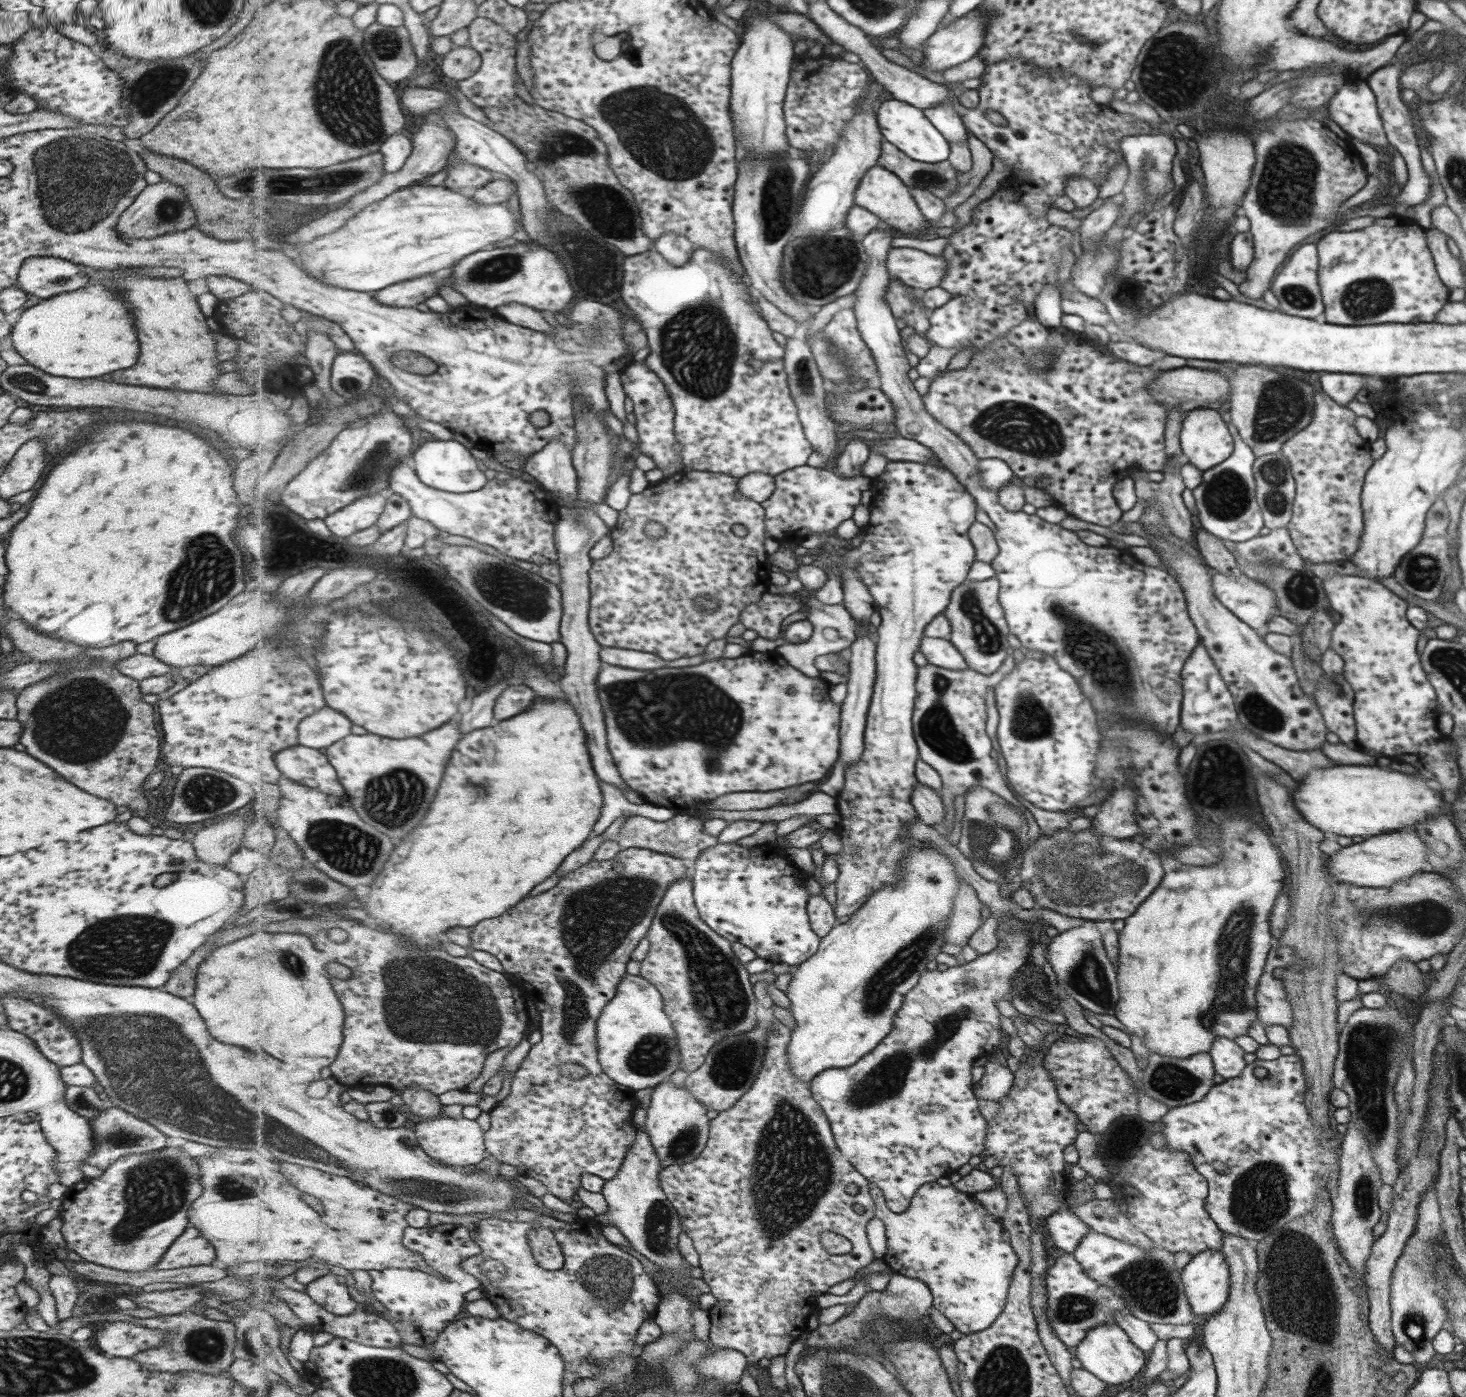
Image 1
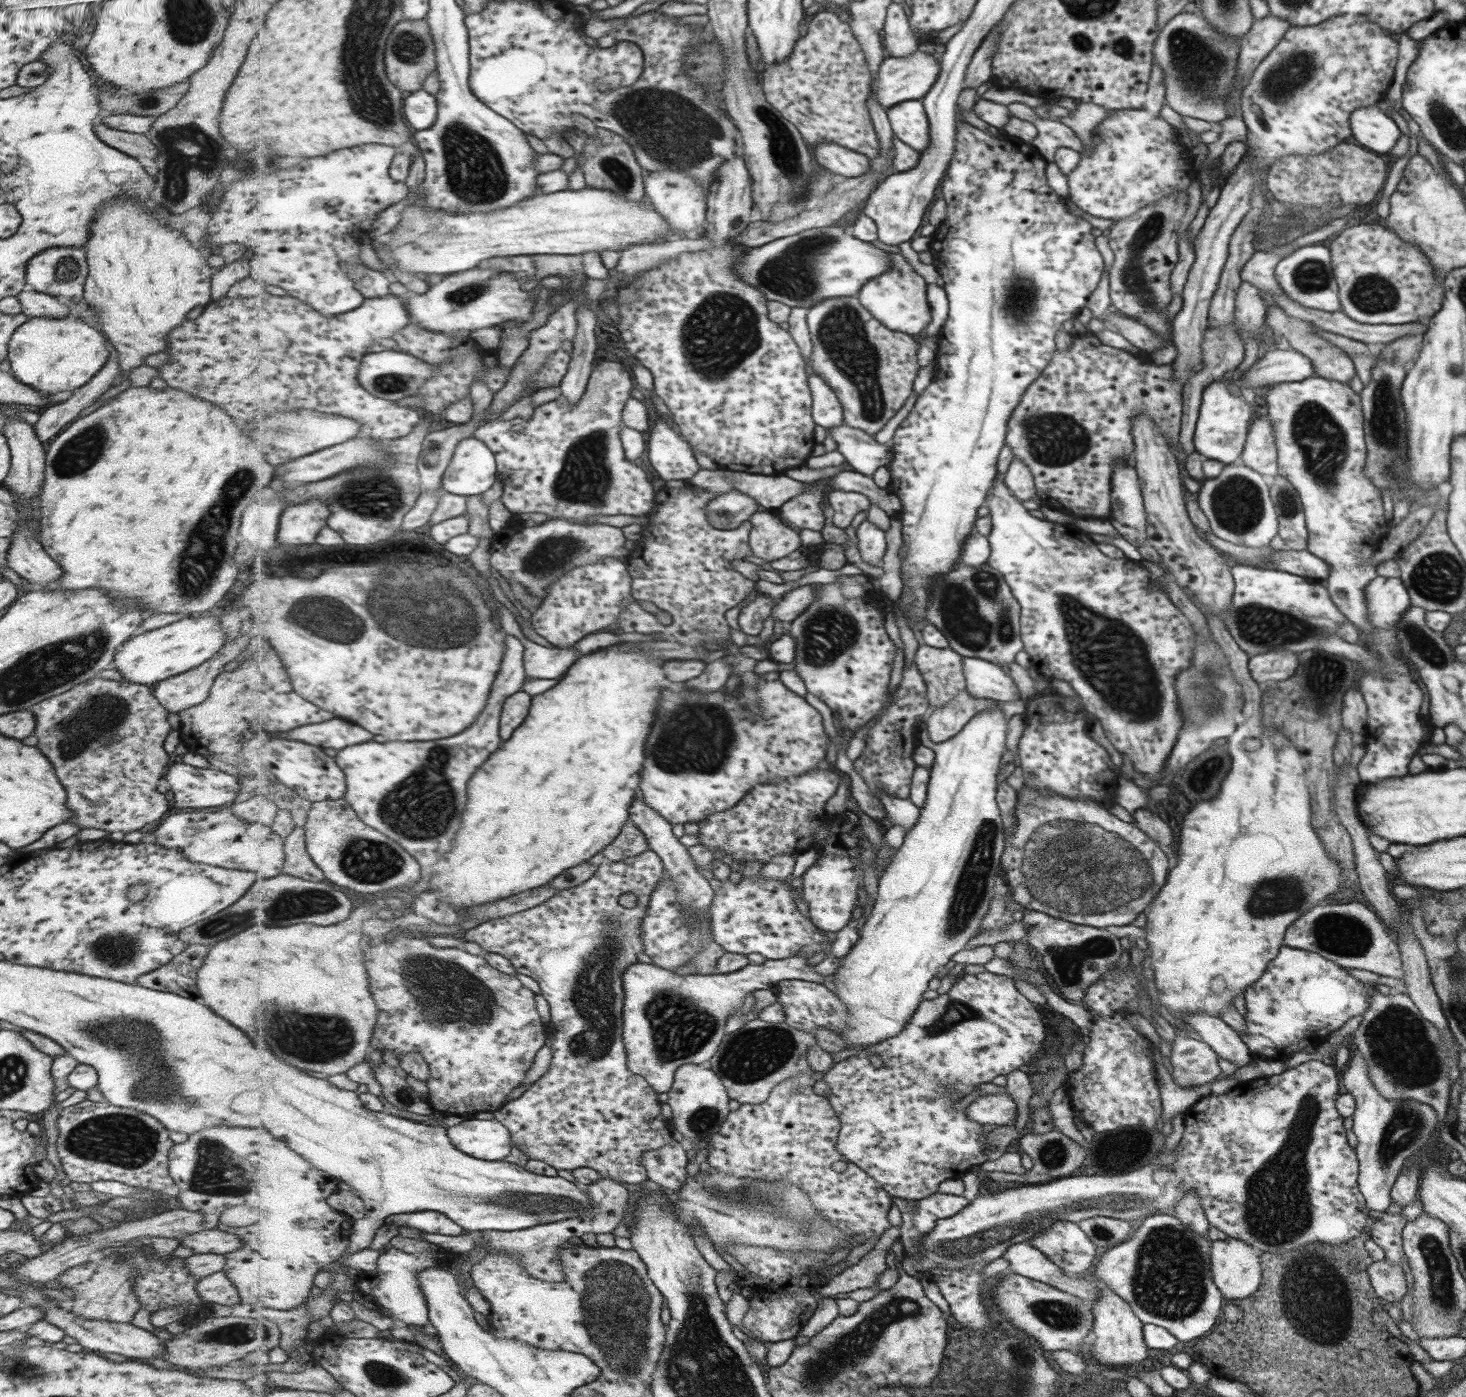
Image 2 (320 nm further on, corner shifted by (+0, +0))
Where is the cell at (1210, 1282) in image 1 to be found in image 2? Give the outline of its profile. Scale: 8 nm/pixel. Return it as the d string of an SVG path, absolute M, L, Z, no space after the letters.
M1239 1239L1210 1241L1211 1280L1229 1302L1255 1293L1261 1283L1259 1255Z

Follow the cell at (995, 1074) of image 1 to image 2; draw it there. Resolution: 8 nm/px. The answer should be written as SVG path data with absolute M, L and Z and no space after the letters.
M1008 1093L983 1094L966 1107L965 1113L973 1122L981 1125L1011 1125L1016 1116L1015 1102Z

